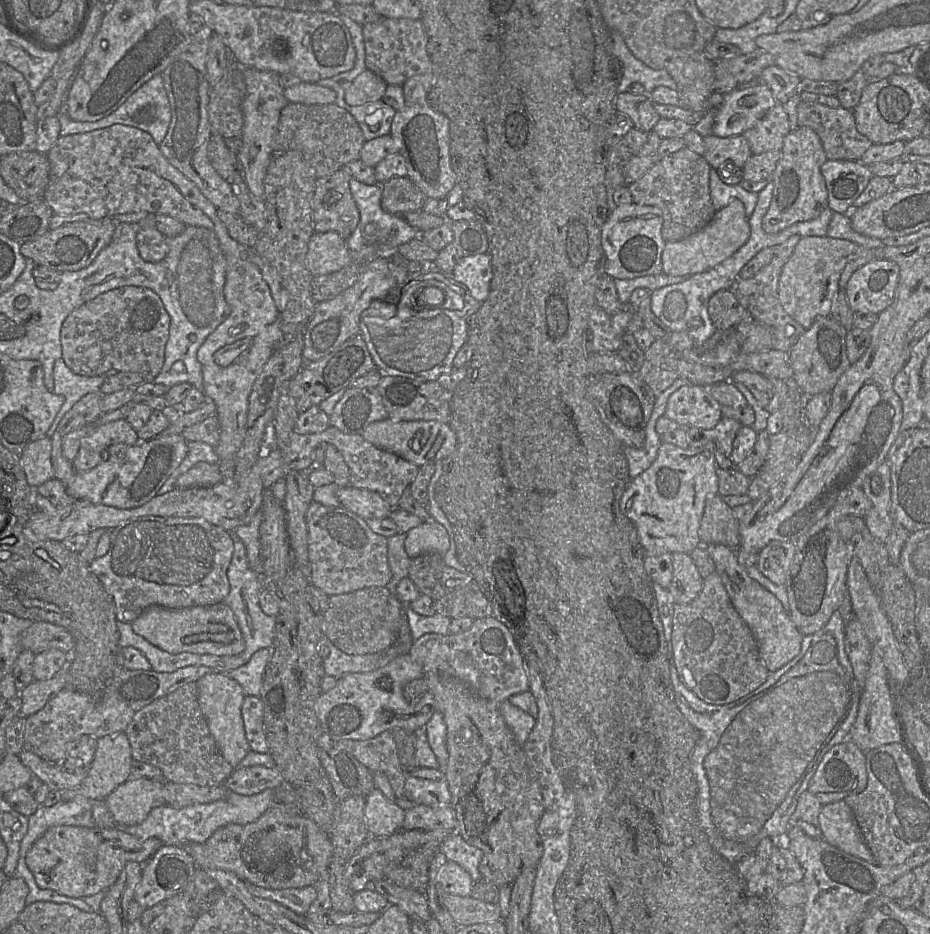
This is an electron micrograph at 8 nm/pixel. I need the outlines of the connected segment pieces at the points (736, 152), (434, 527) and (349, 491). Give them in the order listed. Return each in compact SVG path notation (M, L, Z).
M713 134L704 138L704 159L712 168L718 169L725 162L732 162L742 169L753 155L744 135L718 137Z
M430 519L406 533L404 547L411 559L429 552L443 555L449 549L449 538L444 526Z
M352 486L340 487L337 492L337 497L340 506L363 519L386 518L389 517L392 510L392 507L377 492L367 489Z

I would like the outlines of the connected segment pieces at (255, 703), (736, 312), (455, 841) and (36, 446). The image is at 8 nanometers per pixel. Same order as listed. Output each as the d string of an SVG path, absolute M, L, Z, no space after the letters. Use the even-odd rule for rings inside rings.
M245 695L241 712L250 750L261 754L269 753L264 733L264 707L260 696Z
M719 290L708 302L708 313L717 330L735 329L741 322L755 321L735 295L729 290Z
M451 833L439 846L447 861L460 865L474 882L482 879L479 865L483 857L481 849L468 844L458 833Z
M47 436L30 443L20 453L27 482L33 489L54 478L51 453L51 437Z

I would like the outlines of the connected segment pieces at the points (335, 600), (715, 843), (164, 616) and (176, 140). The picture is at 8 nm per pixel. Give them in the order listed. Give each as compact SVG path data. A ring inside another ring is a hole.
M386 586L329 596L322 618L323 635L347 654L364 655L384 651L399 641L404 605Z
M653 583L653 585L656 586L655 596L668 648L670 675L674 688L675 703L677 704L679 710L686 717L686 719L690 722L690 724L693 725L700 733L699 740L691 754L691 770L695 776L698 788L697 811L699 823L703 830L706 832L711 846L728 862L736 865L741 859L751 854L763 838L770 837L773 839L773 841L784 840L783 837L786 836L789 830L789 820L795 811L798 799L800 795L808 789L808 785L813 775L815 774L823 756L830 748L839 743L842 743L849 738L850 728L857 717L861 696L861 686L856 682L853 676L852 666L845 650L845 622L843 621L839 611L834 611L832 613L834 615L833 619L828 625L827 629L822 628L814 634L803 636L800 653L785 666L783 666L782 669L777 671L774 676L771 676L771 678L766 683L764 683L762 686L760 685L759 687L762 687L762 691L760 693L755 695L753 690L745 696L728 704L714 705L701 700L695 693L686 688L680 681L674 662L674 655L671 644L672 618L675 604L673 603L668 589L664 589L657 583Z
M224 602L181 609L168 609L153 605L145 609L131 623L131 626L136 634L171 654L190 652L232 656L240 654L245 649L245 641L235 615Z
M204 24L192 35L187 49L161 73L169 99L171 121L159 149L166 159L192 181L202 194L219 210L240 215L240 201L231 185L212 166L207 148L211 137L208 104L210 85L207 75L207 53L213 30Z

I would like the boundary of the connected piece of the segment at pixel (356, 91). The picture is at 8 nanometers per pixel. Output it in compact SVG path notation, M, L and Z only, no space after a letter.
M366 69L345 91L345 101L350 106L361 106L381 100L388 84L377 74Z

